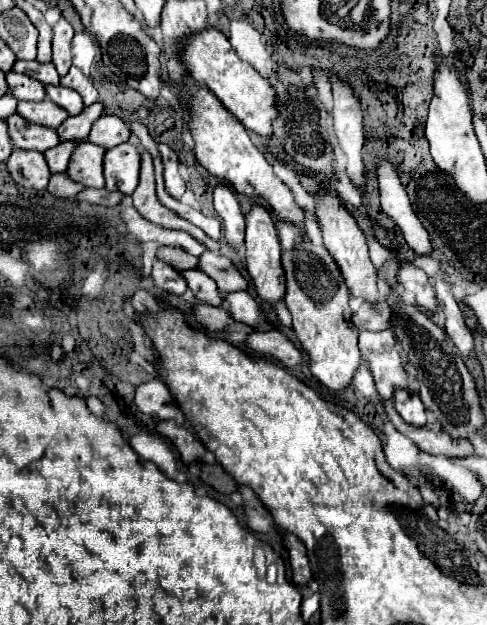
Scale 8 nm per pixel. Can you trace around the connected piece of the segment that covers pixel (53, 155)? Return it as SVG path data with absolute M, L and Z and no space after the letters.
M60 142L56 148L50 148L48 152L44 152L44 158L46 158L52 174L66 170L74 148L76 148L76 142Z

